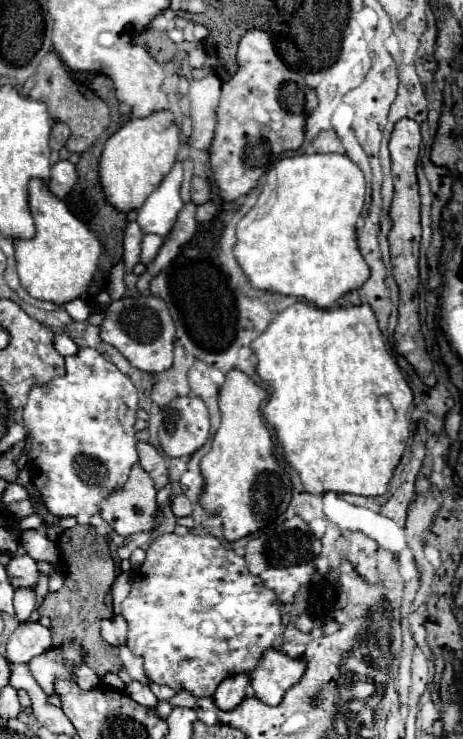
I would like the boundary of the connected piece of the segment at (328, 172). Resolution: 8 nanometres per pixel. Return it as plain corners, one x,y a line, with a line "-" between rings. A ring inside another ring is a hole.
294,154
280,158
268,172
256,206
238,222
234,256
248,282
258,290
306,298
318,308
330,308
346,292
358,290
370,276
356,244
356,222
366,202
366,180
346,154

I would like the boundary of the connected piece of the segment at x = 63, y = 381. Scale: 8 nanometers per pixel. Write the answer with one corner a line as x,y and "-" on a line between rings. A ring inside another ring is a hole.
80,348
80,352
76,356
68,356
66,358
66,374
62,378
54,378
50,384
44,384
44,386
34,386
30,390
30,396
28,396
28,404
24,408
24,426
28,430
28,436
32,438
32,450
30,450
30,460
28,460
28,466
30,466
30,472
32,472
32,480
36,484
36,488
40,490
42,494
42,500
46,504
46,508
56,514
56,516
78,516
80,512
86,512
86,514
100,514
100,508
102,508
102,502
124,488
126,480
130,478
130,472
132,472
132,466
138,464
138,452
136,452
136,430
134,430
134,420
136,420
136,410
138,410
138,394
136,394
136,388
132,384
132,380
122,374
112,362
108,362
102,354
98,354
94,348

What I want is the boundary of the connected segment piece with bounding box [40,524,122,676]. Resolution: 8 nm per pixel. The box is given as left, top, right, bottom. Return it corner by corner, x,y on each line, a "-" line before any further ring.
76,524
62,532
58,546
62,562
66,564
66,580
64,586
56,594
48,594
40,606
40,614
52,620
50,632
54,646
58,648
68,642
78,642
84,650
86,664
90,664
98,676
104,676
106,672
118,674
122,668
118,662
118,648
102,640
98,624
102,618
112,618
112,610
104,604
104,598
116,578
116,566
110,556
108,542
92,526

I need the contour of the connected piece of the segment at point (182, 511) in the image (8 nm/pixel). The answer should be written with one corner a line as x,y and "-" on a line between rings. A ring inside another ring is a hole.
178,494
174,500
172,500
172,512
176,518
180,516
190,516
192,514
192,504
190,500
186,498
186,494

